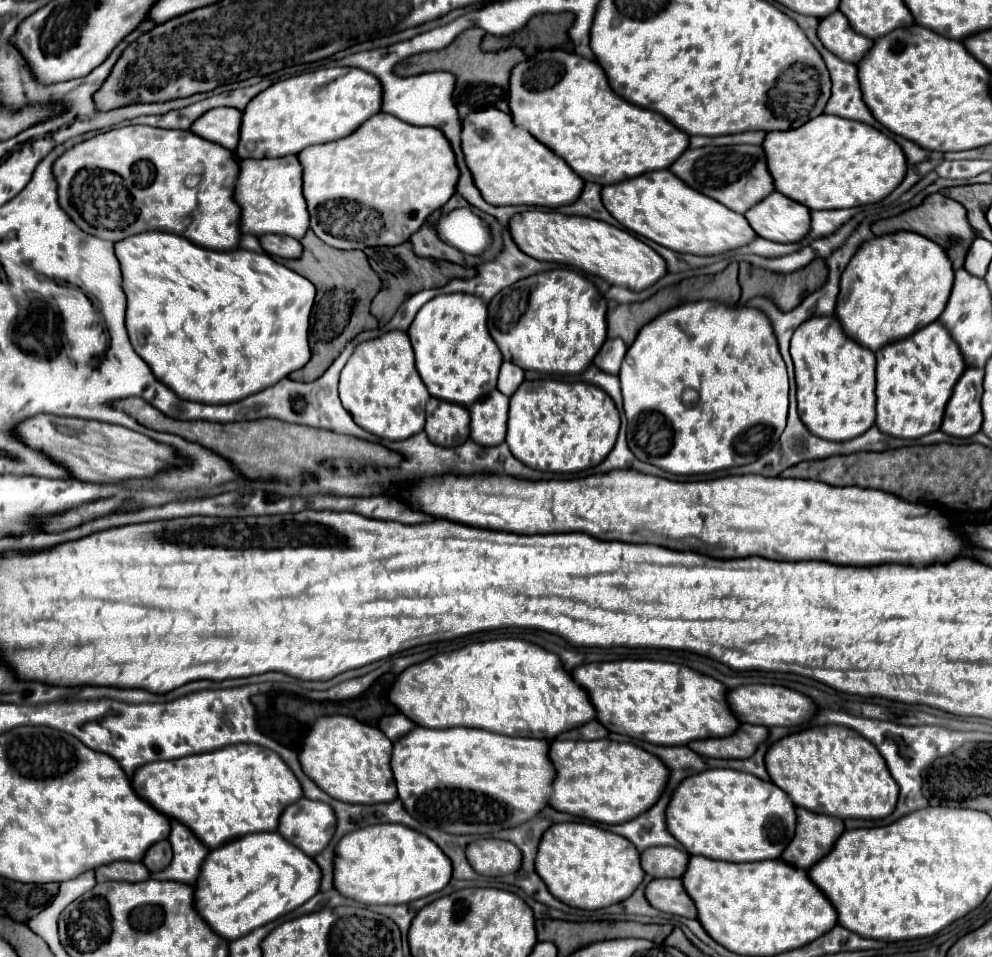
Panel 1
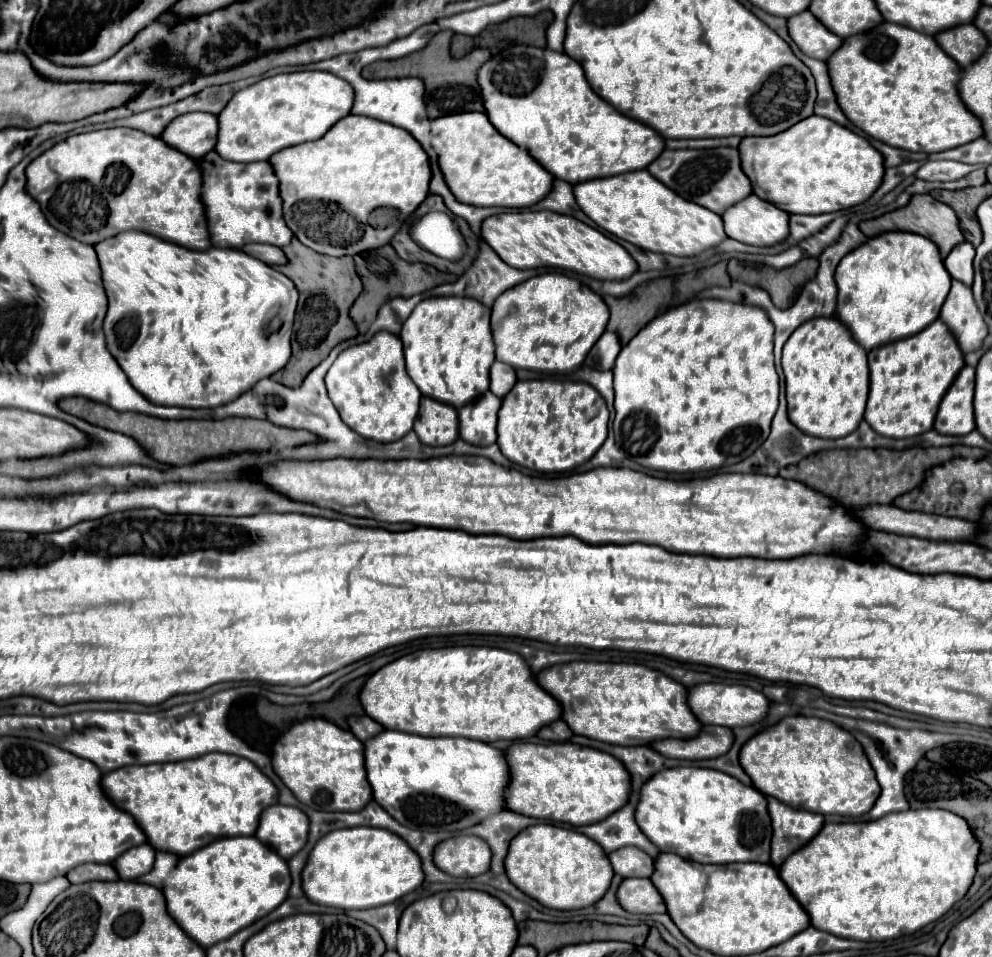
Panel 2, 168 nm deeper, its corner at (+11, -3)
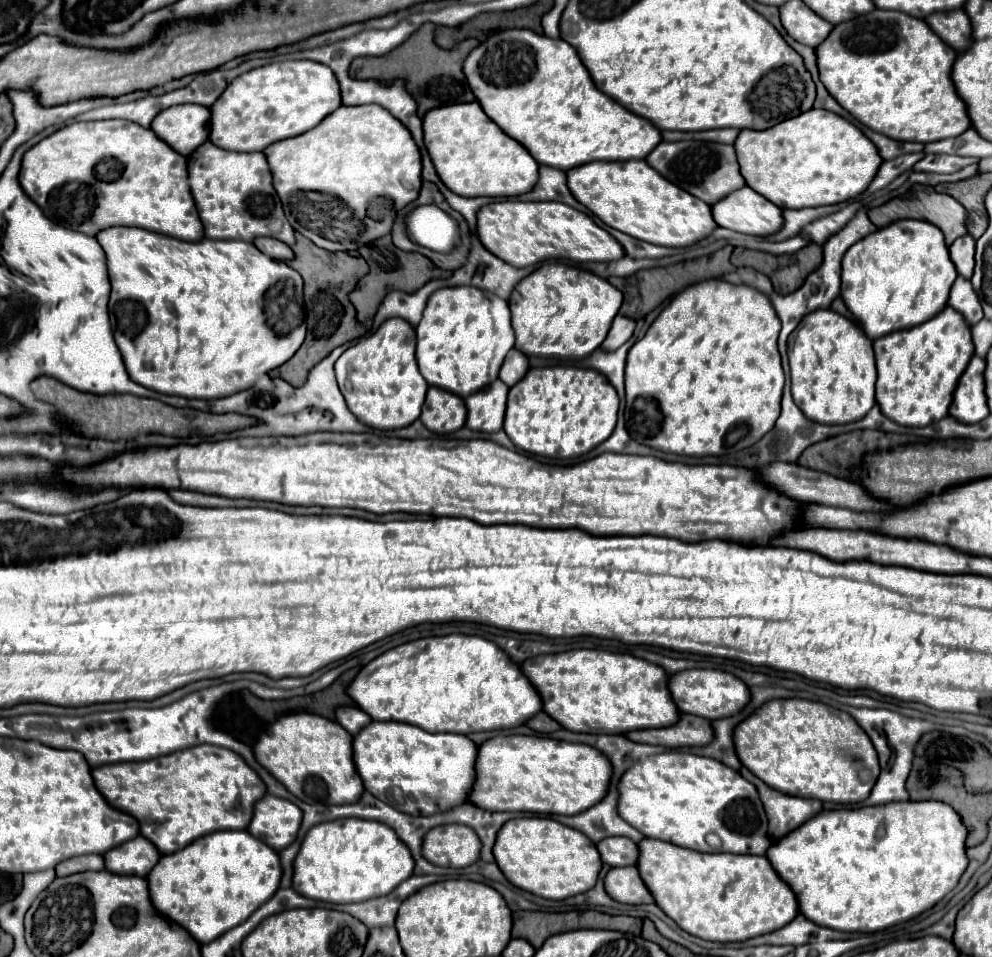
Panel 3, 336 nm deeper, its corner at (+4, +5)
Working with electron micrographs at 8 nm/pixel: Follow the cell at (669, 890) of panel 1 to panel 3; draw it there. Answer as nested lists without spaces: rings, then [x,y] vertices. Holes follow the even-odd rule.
[[[635,866],[611,868],[605,876],[605,892],[615,898],[633,898],[633,900],[649,900],[649,902],[621,902],[621,904],[651,904],[653,896],[639,878]]]

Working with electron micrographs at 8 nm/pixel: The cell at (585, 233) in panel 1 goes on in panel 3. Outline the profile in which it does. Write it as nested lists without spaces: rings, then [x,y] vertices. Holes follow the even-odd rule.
[[[521,200],[491,202],[477,212],[477,236],[491,254],[495,254],[497,258],[505,260],[515,268],[533,266],[547,258],[567,258],[575,262],[613,262],[625,256],[623,248],[609,232],[599,228],[587,214],[561,202],[521,202]]]

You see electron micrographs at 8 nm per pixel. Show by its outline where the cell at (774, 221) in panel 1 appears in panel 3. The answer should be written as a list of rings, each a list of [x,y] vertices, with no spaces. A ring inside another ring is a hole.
[[[749,186],[739,188],[715,202],[711,212],[717,226],[751,236],[769,236],[779,230],[779,224],[783,224],[783,220],[779,220],[781,208],[759,196]]]

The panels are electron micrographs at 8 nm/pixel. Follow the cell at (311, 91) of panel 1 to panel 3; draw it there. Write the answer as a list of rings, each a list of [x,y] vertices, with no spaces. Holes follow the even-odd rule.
[[[311,60],[271,62],[243,72],[227,84],[209,108],[209,142],[233,152],[261,152],[273,142],[311,130],[339,106],[339,82],[325,64]]]

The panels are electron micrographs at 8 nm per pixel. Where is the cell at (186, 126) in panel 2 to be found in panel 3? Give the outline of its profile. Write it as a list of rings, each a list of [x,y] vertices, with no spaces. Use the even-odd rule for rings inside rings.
[[[199,104],[171,106],[151,122],[151,130],[169,144],[175,152],[189,156],[199,144],[207,140],[209,108]]]

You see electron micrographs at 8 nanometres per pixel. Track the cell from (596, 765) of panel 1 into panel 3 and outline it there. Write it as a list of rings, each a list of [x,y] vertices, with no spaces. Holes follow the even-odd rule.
[[[493,736],[477,750],[475,782],[469,802],[491,812],[531,812],[573,816],[591,808],[609,788],[607,760],[585,744],[571,744],[543,736]]]

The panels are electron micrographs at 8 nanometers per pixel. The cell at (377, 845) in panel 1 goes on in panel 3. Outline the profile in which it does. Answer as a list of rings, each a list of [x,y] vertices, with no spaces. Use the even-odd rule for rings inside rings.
[[[339,818],[315,824],[293,860],[293,890],[305,898],[347,904],[385,896],[413,874],[409,848],[381,822]]]

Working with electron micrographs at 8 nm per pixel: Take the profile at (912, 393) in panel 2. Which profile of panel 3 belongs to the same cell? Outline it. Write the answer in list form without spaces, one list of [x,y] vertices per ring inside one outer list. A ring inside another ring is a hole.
[[[949,306],[919,326],[877,338],[873,350],[879,374],[877,404],[887,418],[901,426],[929,426],[947,416],[957,380],[975,354],[971,326]]]

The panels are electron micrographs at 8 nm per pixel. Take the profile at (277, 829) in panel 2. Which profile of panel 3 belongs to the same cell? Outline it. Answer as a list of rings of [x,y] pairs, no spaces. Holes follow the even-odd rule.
[[[265,794],[255,804],[247,832],[267,842],[273,850],[283,850],[297,838],[301,818],[303,814],[293,802]]]

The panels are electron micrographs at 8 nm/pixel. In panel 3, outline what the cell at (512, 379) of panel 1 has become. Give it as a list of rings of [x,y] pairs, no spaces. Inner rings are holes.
[[[511,348],[509,354],[505,356],[505,362],[501,366],[501,372],[499,372],[499,378],[507,384],[507,386],[513,386],[517,384],[529,370],[529,358],[519,352],[517,348]]]

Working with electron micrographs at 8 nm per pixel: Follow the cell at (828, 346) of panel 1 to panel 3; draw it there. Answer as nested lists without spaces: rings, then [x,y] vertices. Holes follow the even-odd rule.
[[[833,310],[809,312],[787,340],[791,392],[809,420],[847,424],[861,420],[875,404],[875,360],[865,332]]]

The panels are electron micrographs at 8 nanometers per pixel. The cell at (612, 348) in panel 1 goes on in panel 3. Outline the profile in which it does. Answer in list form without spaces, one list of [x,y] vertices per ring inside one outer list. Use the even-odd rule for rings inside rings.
[[[617,314],[615,320],[613,320],[613,326],[611,326],[611,330],[609,330],[609,334],[607,334],[607,338],[605,338],[605,342],[603,342],[601,346],[603,346],[607,352],[617,350],[619,346],[623,346],[623,344],[631,338],[633,330],[635,330],[635,320]]]

